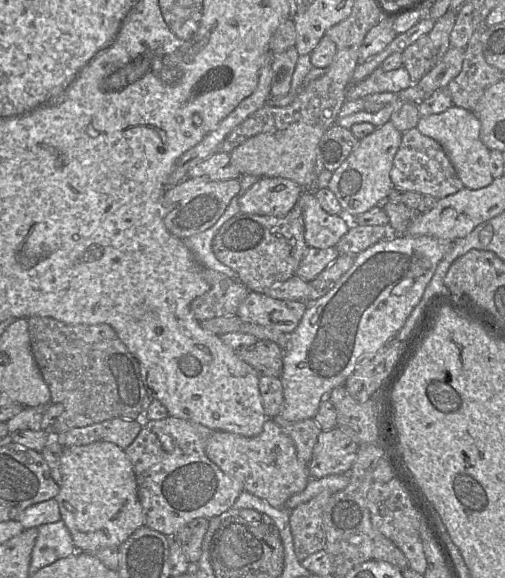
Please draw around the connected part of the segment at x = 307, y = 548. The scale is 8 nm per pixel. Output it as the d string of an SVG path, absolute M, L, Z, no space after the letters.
M322 491L290 510L290 530L299 561L325 548L323 512L333 493Z

